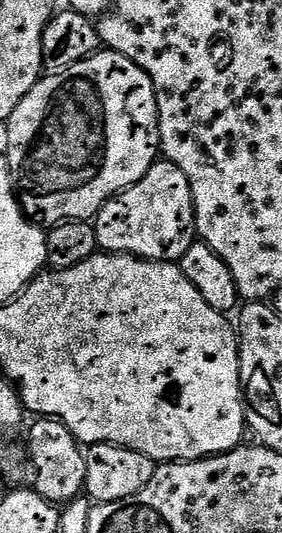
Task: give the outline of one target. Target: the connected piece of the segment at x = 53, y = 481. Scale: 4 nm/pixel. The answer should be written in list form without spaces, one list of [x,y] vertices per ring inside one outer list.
[[[36,417],[31,420],[32,428],[28,431],[26,459],[36,478],[34,489],[53,505],[67,505],[85,494],[86,451],[79,439],[66,429],[61,419]]]

